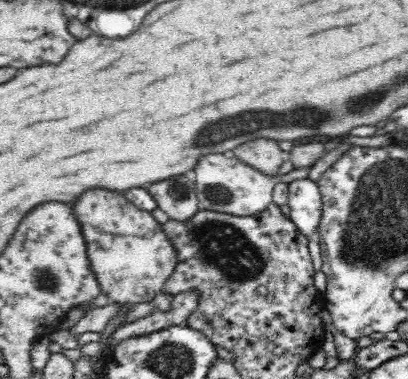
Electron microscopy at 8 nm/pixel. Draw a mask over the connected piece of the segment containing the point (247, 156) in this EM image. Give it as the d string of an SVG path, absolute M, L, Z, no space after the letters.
M251 140L233 152L239 161L269 176L276 175L289 157L275 140Z

